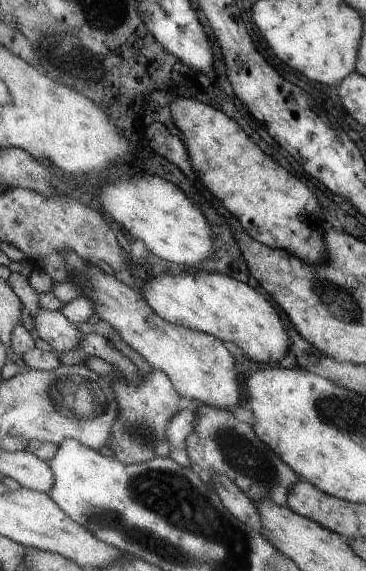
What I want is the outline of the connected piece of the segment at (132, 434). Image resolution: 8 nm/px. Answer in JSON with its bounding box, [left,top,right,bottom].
[105,366,179,464]

